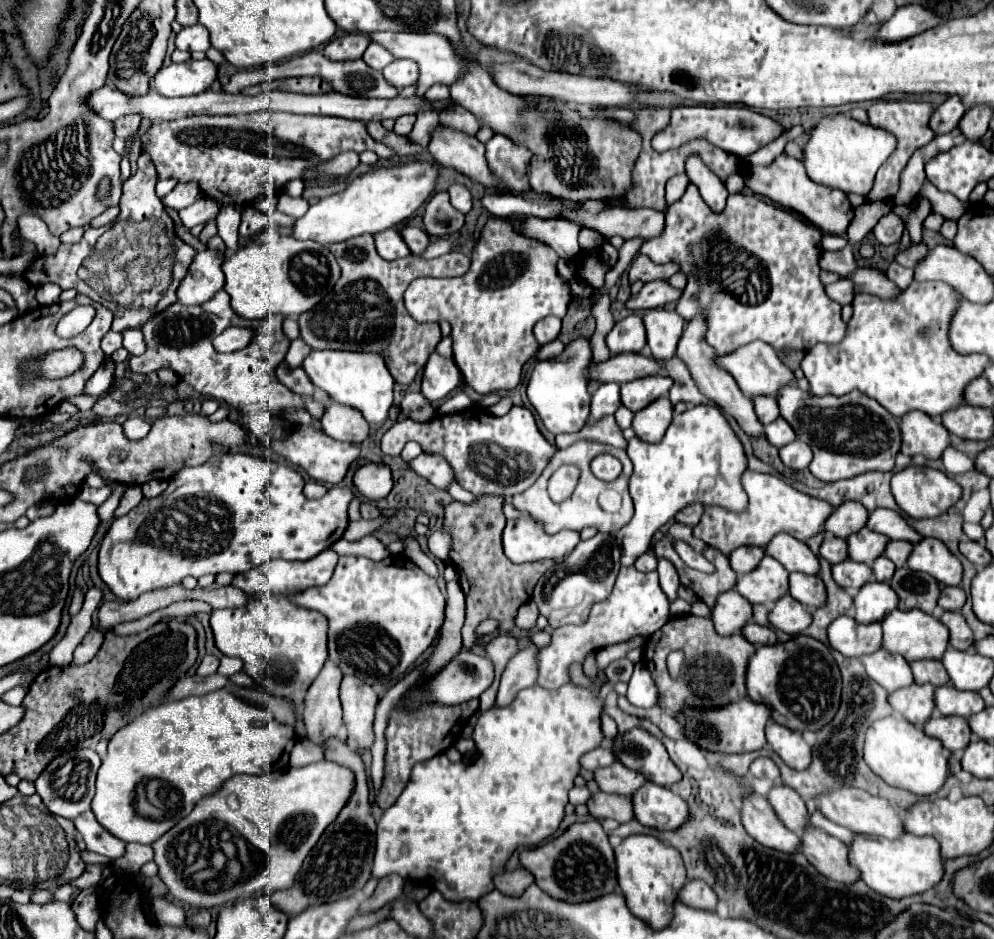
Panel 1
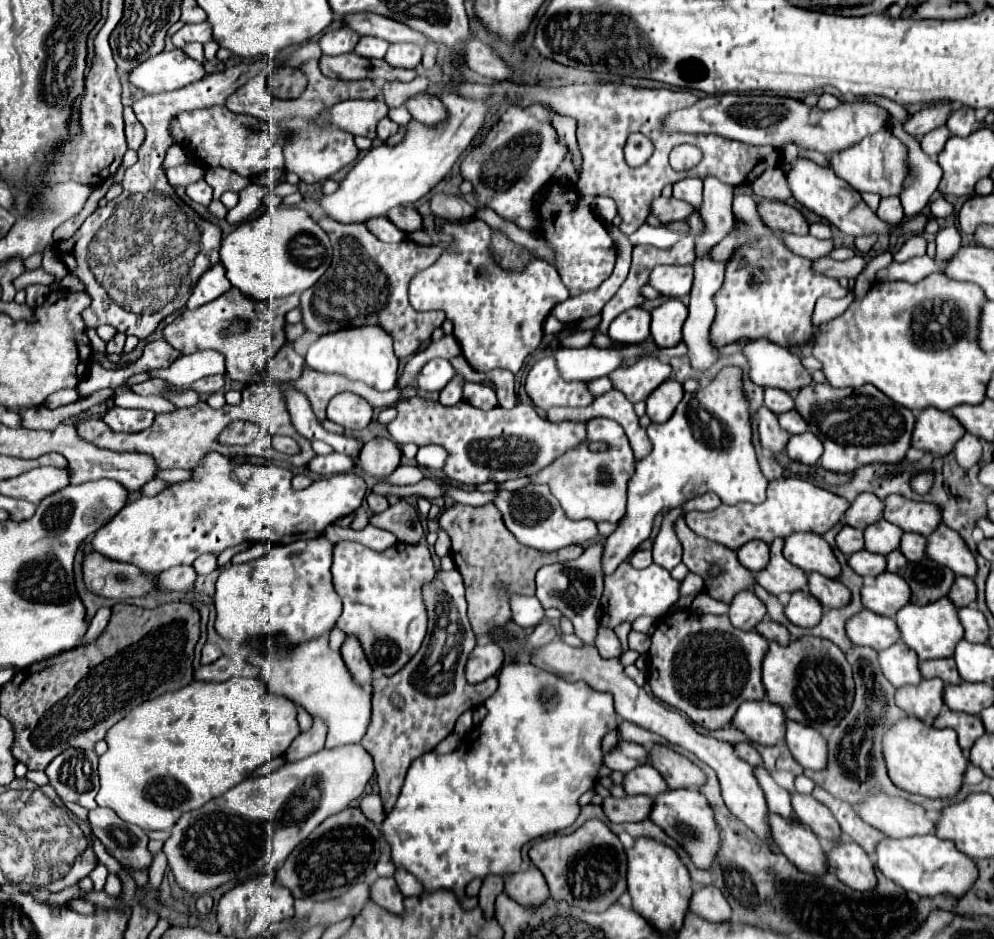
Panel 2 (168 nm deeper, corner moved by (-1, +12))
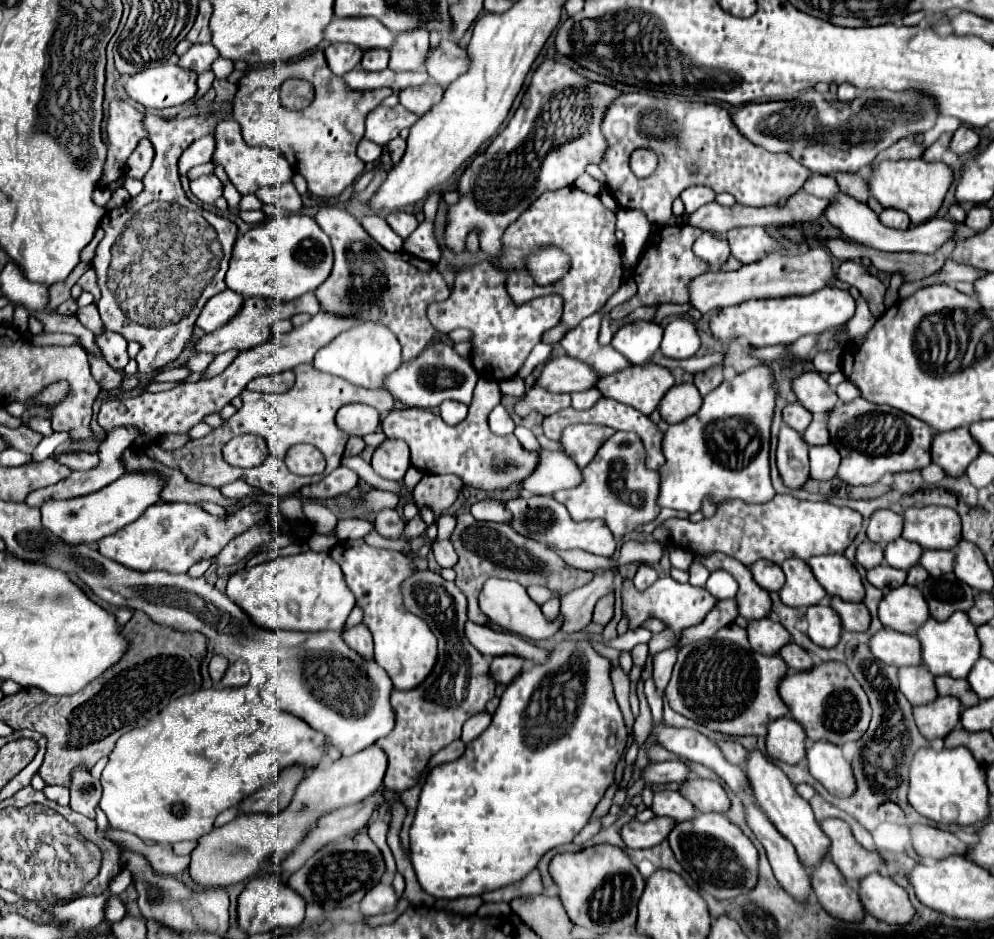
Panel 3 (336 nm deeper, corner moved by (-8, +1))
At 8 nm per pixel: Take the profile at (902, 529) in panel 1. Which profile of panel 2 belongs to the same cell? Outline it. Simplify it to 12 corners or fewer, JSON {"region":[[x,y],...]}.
{"region":[[895,494],[883,518],[905,532],[929,536],[941,522],[935,504]]}

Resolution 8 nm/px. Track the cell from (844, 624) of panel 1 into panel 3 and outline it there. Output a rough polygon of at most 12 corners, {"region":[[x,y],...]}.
{"region":[[882,629],[874,657],[894,667],[920,665],[916,635]]}

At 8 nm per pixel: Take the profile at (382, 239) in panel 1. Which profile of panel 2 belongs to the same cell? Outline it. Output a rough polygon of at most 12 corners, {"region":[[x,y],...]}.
{"region":[[373,218],[367,228],[381,242],[401,242],[401,232],[389,218]]}

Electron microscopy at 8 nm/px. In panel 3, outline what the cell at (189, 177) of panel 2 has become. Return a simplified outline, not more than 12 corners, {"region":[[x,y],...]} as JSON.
{"region":[[214,135],[200,137],[180,157],[180,175],[212,161]]}

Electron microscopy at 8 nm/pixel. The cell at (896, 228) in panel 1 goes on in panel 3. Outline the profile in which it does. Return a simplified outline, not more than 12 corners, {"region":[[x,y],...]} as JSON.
{"region":[[884,209],[880,221],[894,229],[908,229],[910,219],[904,211]]}

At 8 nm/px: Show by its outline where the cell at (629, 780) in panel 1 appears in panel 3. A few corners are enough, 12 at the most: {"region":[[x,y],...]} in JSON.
{"region":[[676,791],[654,793],[652,811],[674,821],[696,819],[696,807]]}

